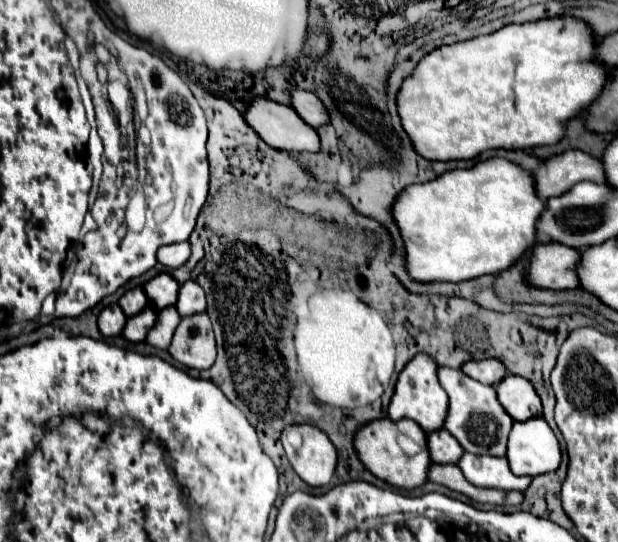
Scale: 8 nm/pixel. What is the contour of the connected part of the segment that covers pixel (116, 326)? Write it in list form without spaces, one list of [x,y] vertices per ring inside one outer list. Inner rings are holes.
[[[110,304],[100,312],[98,328],[104,336],[118,336],[126,324],[126,314],[118,304]]]

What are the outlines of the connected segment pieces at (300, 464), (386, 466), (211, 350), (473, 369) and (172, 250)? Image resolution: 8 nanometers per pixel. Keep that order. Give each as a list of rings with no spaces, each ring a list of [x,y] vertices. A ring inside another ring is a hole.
[[[294,424],[282,430],[282,444],[296,474],[310,486],[324,486],[336,470],[332,440],[312,424]]]
[[[390,418],[374,420],[356,432],[354,446],[356,446],[356,452],[358,452],[360,460],[364,462],[364,466],[370,472],[374,472],[374,476],[378,476],[380,480],[386,480],[392,486],[410,490],[410,488],[422,486],[428,480],[428,470],[432,466],[432,460],[430,460],[430,452],[428,452],[426,434],[422,432],[420,424],[416,424],[412,420],[398,420],[398,422],[394,422]],[[400,436],[406,436],[412,442],[412,454],[404,452],[404,448],[400,446],[400,440],[398,440]]]
[[[200,312],[196,316],[184,316],[174,332],[168,352],[176,362],[188,368],[210,368],[216,360],[216,340],[208,314]]]
[[[486,358],[486,360],[480,360],[480,362],[470,360],[470,362],[466,362],[462,366],[462,370],[470,378],[474,378],[474,380],[478,380],[482,384],[490,384],[490,386],[500,384],[500,380],[504,380],[504,376],[508,374],[506,366],[500,364],[500,360],[492,360],[492,358]]]
[[[176,242],[176,244],[168,244],[168,246],[162,246],[158,250],[158,262],[162,262],[164,266],[168,268],[178,268],[182,266],[192,254],[192,248],[190,248],[190,242]]]

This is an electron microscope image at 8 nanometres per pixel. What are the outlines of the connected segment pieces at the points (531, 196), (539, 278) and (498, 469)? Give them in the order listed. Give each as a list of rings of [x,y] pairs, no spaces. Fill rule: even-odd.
[[[490,158],[466,170],[450,170],[426,184],[406,188],[394,206],[394,218],[406,244],[408,272],[414,280],[462,282],[484,274],[500,274],[528,254],[536,242],[536,220],[546,200],[534,192],[534,174],[506,158]]]
[[[538,244],[528,270],[530,284],[550,290],[578,288],[580,278],[576,276],[576,264],[580,256],[582,252],[564,248],[564,244]]]
[[[464,454],[458,462],[458,468],[464,472],[466,480],[484,488],[500,490],[526,490],[532,482],[532,476],[516,476],[508,468],[506,458],[496,456],[472,456]]]

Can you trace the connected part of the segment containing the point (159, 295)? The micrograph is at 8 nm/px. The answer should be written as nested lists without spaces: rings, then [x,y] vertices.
[[[162,272],[158,276],[154,276],[152,280],[148,280],[144,284],[144,292],[150,300],[150,304],[156,308],[156,310],[162,310],[166,306],[172,306],[176,304],[176,298],[178,298],[178,284],[176,280],[170,278],[168,272]]]

